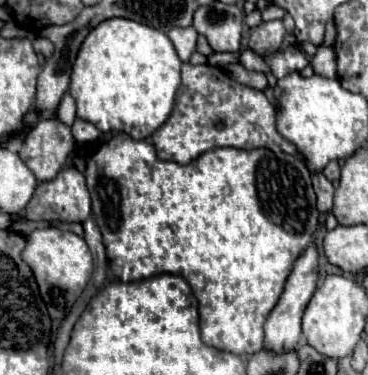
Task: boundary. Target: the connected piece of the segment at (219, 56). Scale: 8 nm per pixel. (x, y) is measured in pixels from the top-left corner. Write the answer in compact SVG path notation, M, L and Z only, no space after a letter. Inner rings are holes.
M213 52L213 54L208 57L208 63L213 66L223 67L226 66L226 64L238 63L238 56L238 54L233 53Z

